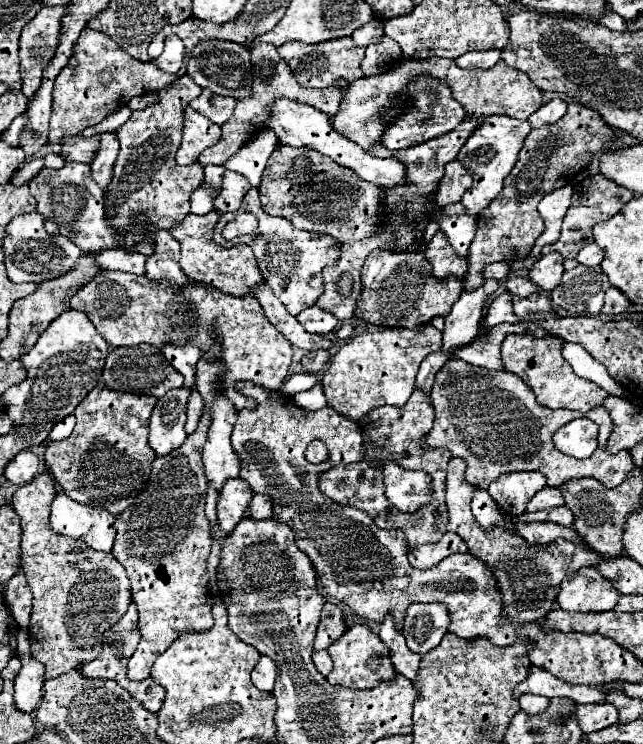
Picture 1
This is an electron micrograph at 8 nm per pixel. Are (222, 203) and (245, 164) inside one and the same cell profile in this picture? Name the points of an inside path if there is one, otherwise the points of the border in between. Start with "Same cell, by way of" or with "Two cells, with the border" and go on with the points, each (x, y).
Two cells, with the border (228, 172), (237, 172), (241, 175), (244, 175), (249, 180), (250, 185), (252, 187)

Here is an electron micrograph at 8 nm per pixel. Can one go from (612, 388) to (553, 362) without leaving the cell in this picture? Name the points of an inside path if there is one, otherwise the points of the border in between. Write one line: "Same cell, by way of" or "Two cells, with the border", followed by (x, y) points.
Two cells, with the border (566, 342), (562, 352), (565, 361), (571, 365), (573, 371), (579, 377), (592, 381), (601, 389), (604, 389), (608, 395)

